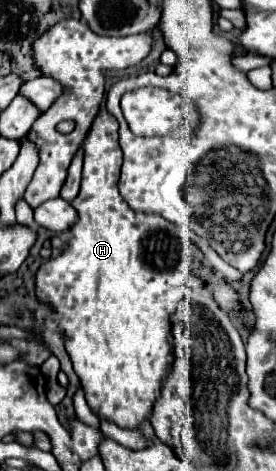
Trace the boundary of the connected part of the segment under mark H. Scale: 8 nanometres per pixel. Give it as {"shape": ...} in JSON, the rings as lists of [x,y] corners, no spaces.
{"shape":[[[102,108],[84,140],[82,186],[72,200],[72,208],[78,212],[78,218],[70,228],[72,236],[56,258],[50,258],[40,266],[36,274],[36,294],[40,300],[54,306],[60,316],[64,344],[92,412],[100,420],[114,422],[124,430],[140,430],[142,422],[150,420],[156,398],[160,398],[160,382],[164,382],[166,372],[172,368],[172,334],[168,330],[168,318],[172,316],[172,310],[184,302],[188,290],[204,288],[202,278],[182,270],[182,260],[194,260],[200,266],[208,264],[204,252],[192,244],[186,234],[182,242],[178,224],[172,224],[158,214],[136,212],[124,202],[118,192],[120,164],[122,150],[118,144],[118,122]]]}

